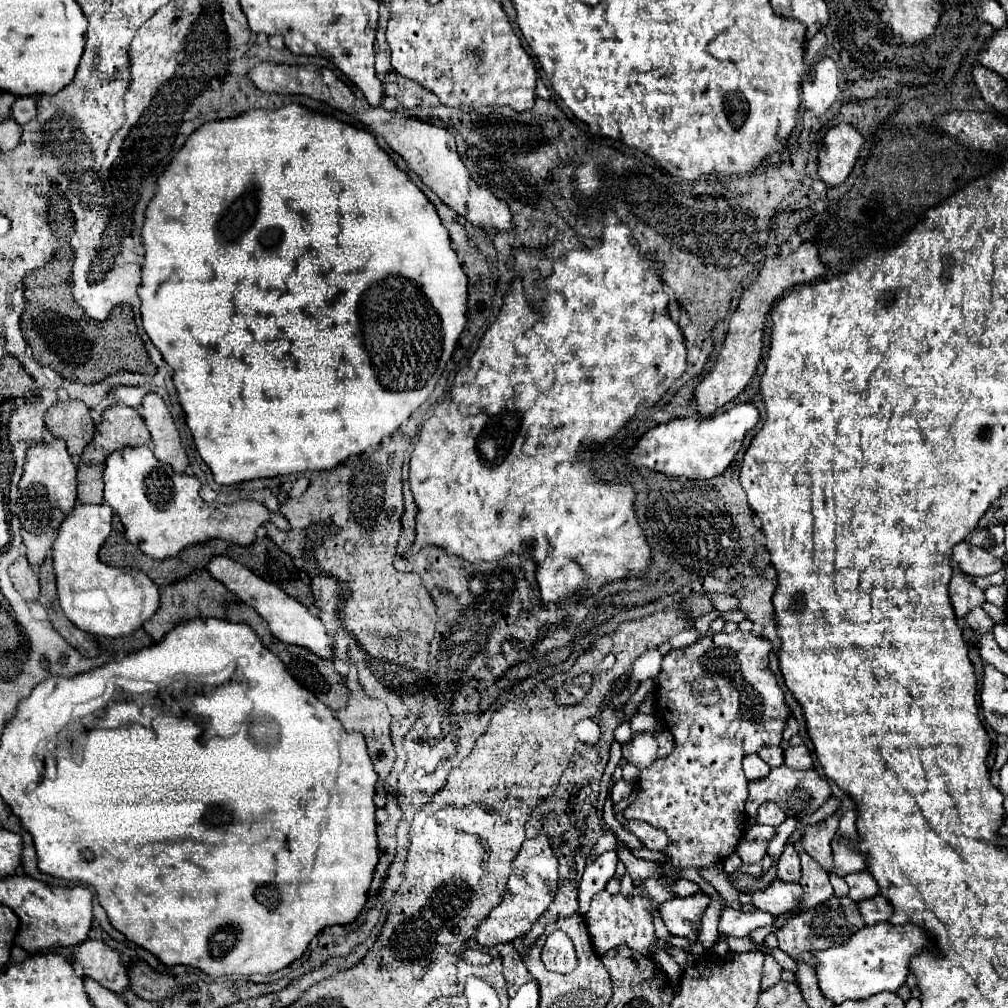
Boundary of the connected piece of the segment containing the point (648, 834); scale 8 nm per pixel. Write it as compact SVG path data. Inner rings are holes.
M624 819L622 825L630 833L634 833L652 851L662 851L662 847L666 847L666 843L668 843L664 831L658 831L654 827L648 827L648 823L634 823L634 819Z

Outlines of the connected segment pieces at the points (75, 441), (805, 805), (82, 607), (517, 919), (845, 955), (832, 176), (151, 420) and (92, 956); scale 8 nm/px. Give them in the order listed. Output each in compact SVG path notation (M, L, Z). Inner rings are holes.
M68 401L48 409L46 427L52 437L66 441L70 455L80 455L92 441L96 425L90 417L90 409L82 401Z
M786 765L774 767L770 771L768 779L762 779L762 783L758 783L758 781L748 782L748 790L749 795L745 803L745 812L748 818L756 818L758 807L762 803L772 801L772 803L784 807L788 817L798 819L798 817L804 817L804 815L812 815L832 795L828 781L822 779L814 769L810 769L810 771L796 771L796 769L790 769Z
M78 503L64 519L60 535L54 541L54 573L58 581L58 599L66 617L82 631L102 637L126 637L150 619L158 605L158 585L140 569L120 569L100 563L98 551L112 531L112 509L106 503Z
M538 835L534 839L526 839L518 857L514 859L514 869L508 881L508 889L502 897L502 903L492 909L490 917L480 923L476 929L476 941L482 947L494 947L498 943L512 943L518 937L524 937L530 927L538 921L538 917L548 909L554 901L558 889L558 857L554 855L546 837Z
M888 921L866 925L856 931L846 943L814 953L814 957L818 959L816 975L820 981L820 989L824 997L832 999L834 1003L842 1003L848 999L868 999L882 991L898 991L910 975L910 959L914 955L920 955L922 951L934 953L936 947L934 943L930 943L928 933L918 925L892 925Z
M838 123L832 127L820 149L818 157L818 175L828 185L840 185L848 179L854 169L854 163L864 145L862 133L850 123Z
M148 393L142 401L142 419L146 421L148 431L152 433L152 443L154 443L154 455L172 465L174 471L184 473L188 467L186 451L180 443L178 429L174 425L174 419L164 405L164 401L156 393Z
M86 939L84 943L80 943L74 951L74 961L76 965L82 967L84 975L98 981L102 987L114 991L114 993L122 993L126 989L130 989L130 979L128 979L128 969L122 963L120 955L110 949L104 941L96 939Z

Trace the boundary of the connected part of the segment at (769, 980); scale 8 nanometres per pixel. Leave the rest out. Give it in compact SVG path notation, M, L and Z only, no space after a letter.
M766 955L764 959L764 973L762 973L762 989L770 989L772 985L776 985L780 981L780 973L782 973L782 967L778 965L778 961L770 955Z

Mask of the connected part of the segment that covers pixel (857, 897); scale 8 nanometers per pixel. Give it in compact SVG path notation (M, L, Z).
M864 871L864 873L850 873L844 877L846 883L850 885L850 893L848 897L854 899L854 901L866 901L866 899L872 899L874 895L878 895L880 887L878 883L874 881L874 877Z

